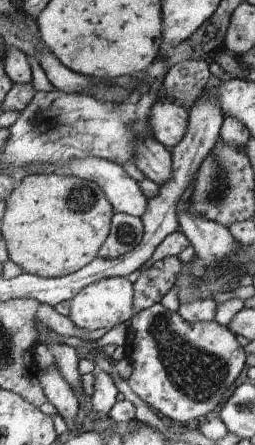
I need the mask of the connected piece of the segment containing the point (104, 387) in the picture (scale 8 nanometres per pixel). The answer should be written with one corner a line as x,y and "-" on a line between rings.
97,365
92,372
94,377
94,393
91,394
93,410
91,418
97,422
101,416
110,414
111,408
117,402
118,390
113,383
113,378
106,371
101,370

